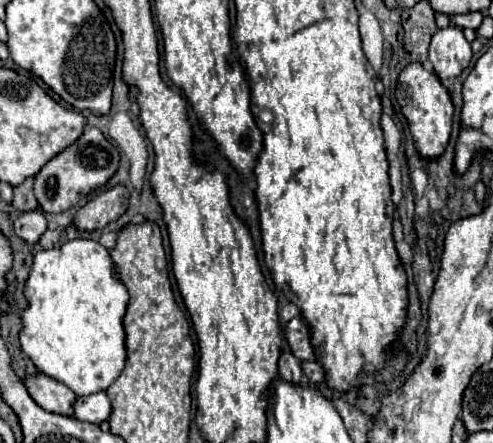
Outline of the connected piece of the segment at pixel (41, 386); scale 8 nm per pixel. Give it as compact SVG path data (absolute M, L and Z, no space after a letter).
M35 374L27 378L27 390L31 398L47 412L53 414L63 414L63 416L73 416L73 402L75 402L75 392L67 388L65 384L45 376L45 374Z

